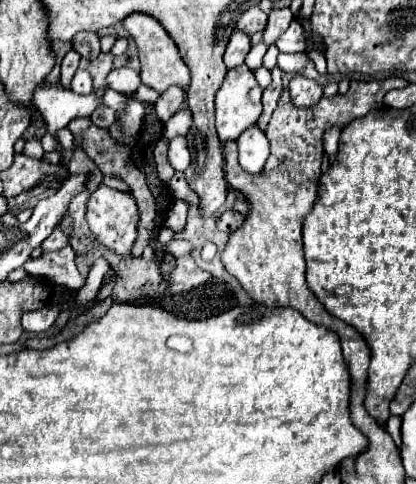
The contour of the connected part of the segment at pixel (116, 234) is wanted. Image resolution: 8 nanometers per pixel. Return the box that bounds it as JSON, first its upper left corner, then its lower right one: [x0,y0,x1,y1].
[87,184,139,256]

